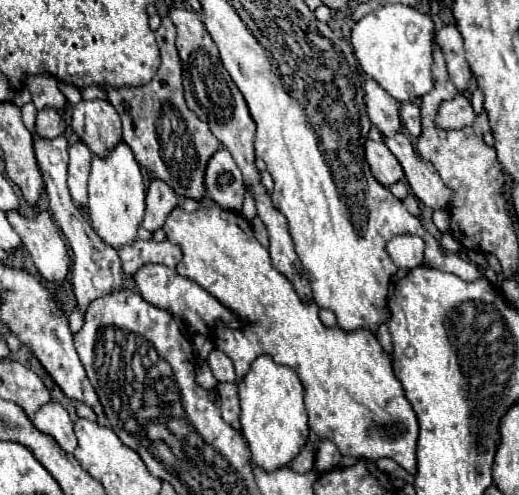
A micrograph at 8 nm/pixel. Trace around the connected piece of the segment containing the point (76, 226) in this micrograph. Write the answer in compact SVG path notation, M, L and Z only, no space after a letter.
M32 102L22 106L22 120L24 120L26 128L32 134L34 154L36 154L38 168L42 172L44 190L46 190L46 198L48 198L48 210L50 210L52 218L56 220L56 224L60 226L60 230L64 232L64 236L70 242L70 248L74 252L74 264L71 267L71 283L74 284L74 294L78 298L78 308L74 310L74 314L70 314L68 322L70 322L70 330L76 334L82 328L82 324L84 324L84 310L86 310L86 306L92 300L96 300L100 296L106 296L106 294L112 294L114 290L120 288L120 284L122 284L122 266L116 264L118 252L98 238L98 234L90 226L84 210L78 208L72 202L72 196L70 196L68 186L66 186L66 178L68 178L68 172L66 172L66 166L68 166L68 142L66 142L66 138L58 136L58 138L46 140L46 138L38 136L34 132L36 114L38 114L38 110L36 110L36 106Z

